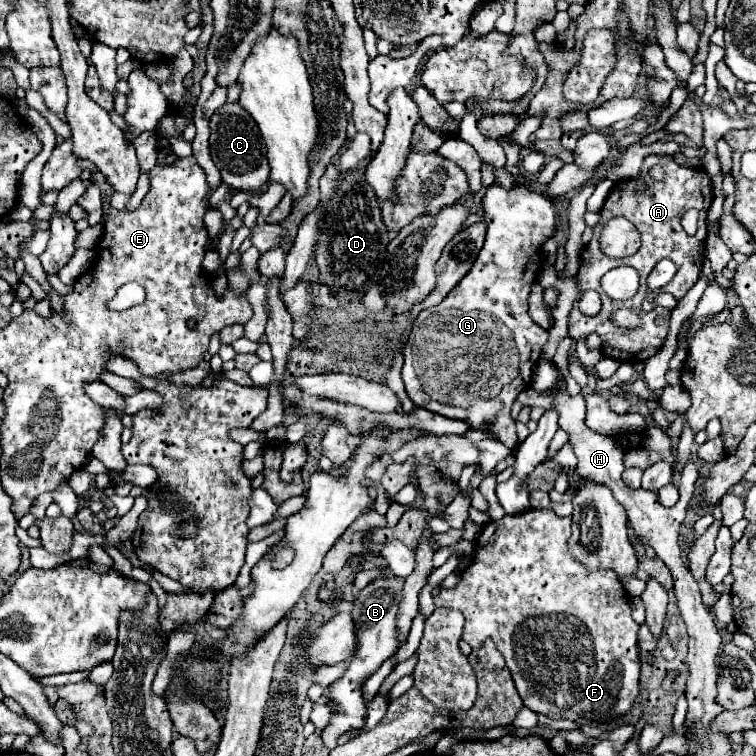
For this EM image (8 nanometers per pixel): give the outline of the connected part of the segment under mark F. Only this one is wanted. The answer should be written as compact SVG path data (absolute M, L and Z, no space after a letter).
M532 508L528 512L522 512L522 514L506 514L502 520L496 520L496 522L488 522L480 534L480 538L476 540L476 552L474 552L474 560L472 564L460 574L460 582L450 588L450 590L440 590L440 594L434 598L434 604L436 606L444 606L444 608L456 608L464 614L466 618L466 624L464 624L464 634L462 634L462 640L466 640L472 648L480 648L484 644L486 638L492 638L496 648L500 650L500 654L504 656L510 672L512 672L512 678L514 678L514 684L516 684L516 690L520 694L520 698L524 700L524 706L528 706L530 710L534 710L536 714L544 714L548 718L554 718L554 720L592 720L596 724L608 724L608 722L616 722L618 718L622 718L634 704L638 692L640 692L640 686L638 686L638 678L640 678L640 658L638 658L638 648L636 648L636 638L638 638L638 624L632 620L630 616L630 604L628 604L628 594L624 592L620 580L616 578L616 574L612 574L612 570L600 570L596 574L586 576L586 570L584 566L580 566L572 554L568 554L568 536L570 536L570 524L572 524L572 518L566 516L566 518L560 518L554 514L554 510L546 508L546 510L540 510L540 508Z

